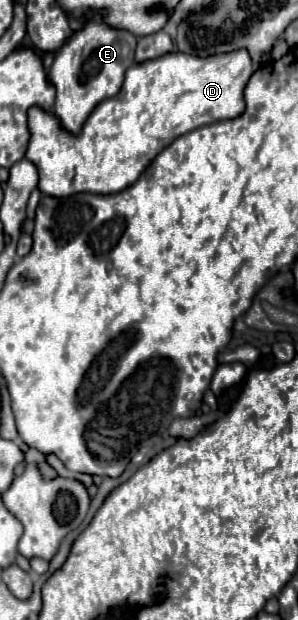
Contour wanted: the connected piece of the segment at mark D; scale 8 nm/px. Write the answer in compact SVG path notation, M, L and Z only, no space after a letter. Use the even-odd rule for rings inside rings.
M245 48L207 58L171 52L133 64L125 72L119 94L95 106L77 136L67 134L53 114L31 108L31 142L25 158L39 170L39 190L57 198L79 192L115 194L125 190L175 138L205 124L239 118L245 112L243 90L255 70L257 66Z

